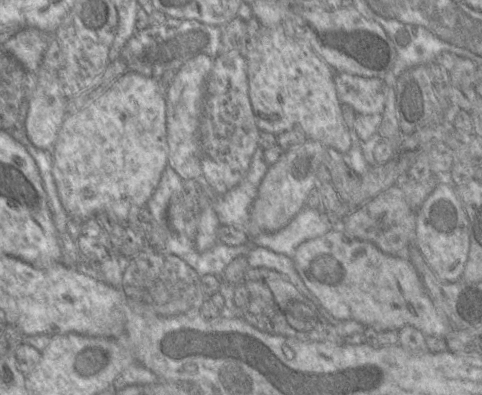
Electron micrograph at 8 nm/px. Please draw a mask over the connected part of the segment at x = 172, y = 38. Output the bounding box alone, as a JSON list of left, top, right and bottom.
[120,17,222,79]

